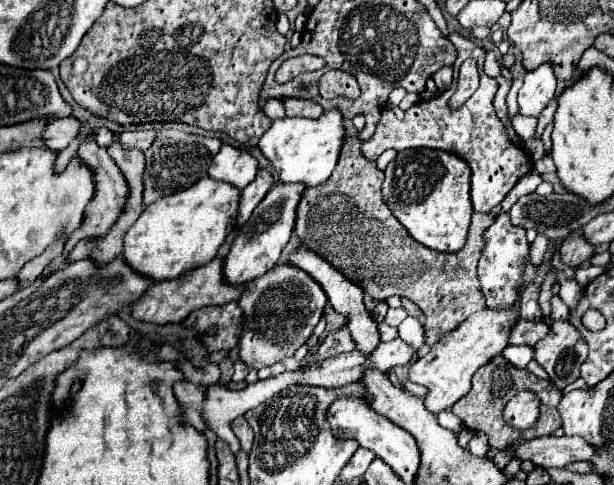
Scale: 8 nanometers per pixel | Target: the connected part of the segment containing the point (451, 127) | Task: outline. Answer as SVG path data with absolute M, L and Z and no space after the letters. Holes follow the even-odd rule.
M451 33L449 41L459 51L457 61L453 63L453 85L447 91L439 93L437 97L433 97L429 101L415 103L411 109L405 111L403 119L399 119L391 109L385 109L373 139L363 143L361 151L369 161L377 161L377 157L385 149L403 151L403 149L411 149L411 147L429 147L429 149L449 151L449 153L465 159L469 169L471 169L471 203L473 203L473 209L477 213L489 213L495 205L499 205L505 199L505 195L513 189L513 185L525 173L531 171L533 165L531 165L529 155L523 149L517 149L517 145L509 141L509 137L505 135L505 127L501 125L499 117L495 115L493 97L495 97L495 91L497 91L497 81L493 77L485 75L485 71L483 71L485 51L481 47L477 47L471 39L461 37L459 33ZM467 57L477 59L481 83L479 83L479 89L467 99L467 103L459 111L451 111L447 101L457 87L457 73L459 73L461 63Z

